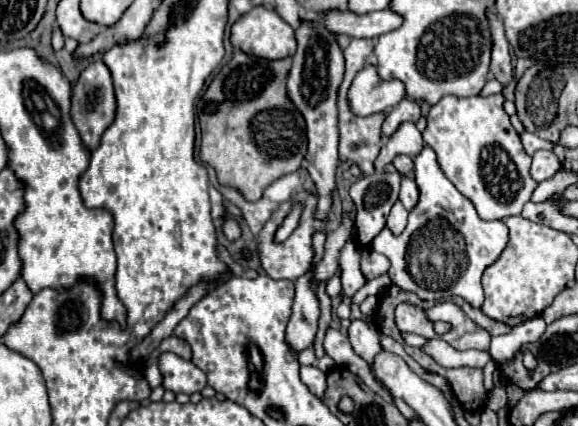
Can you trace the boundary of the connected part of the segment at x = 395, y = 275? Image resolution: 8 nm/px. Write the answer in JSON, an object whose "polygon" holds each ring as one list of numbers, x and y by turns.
{"polygon":[[425,147,423,153,415,157,415,181,419,185,419,203,409,213,409,223,403,233,393,235,389,227,383,227,383,231,371,241,371,249,377,253,383,253,391,261,389,277,395,285,399,285,405,291,417,293,421,299,429,301,441,301,441,297,463,297,473,307,483,305,483,287,481,287,481,275,483,271,493,265,499,255,505,251,509,241,509,231,503,221,483,221,477,217,477,211,469,199,465,199,457,187,445,177,437,163,437,155,431,147]]}

